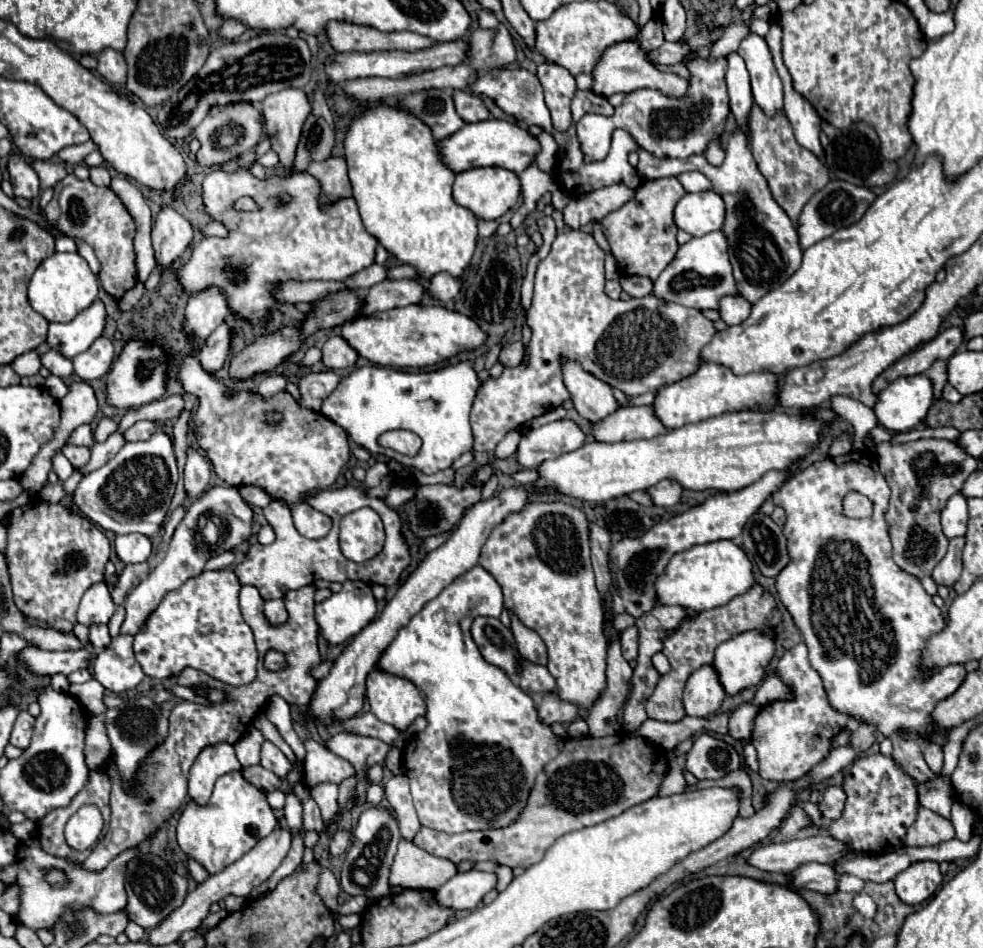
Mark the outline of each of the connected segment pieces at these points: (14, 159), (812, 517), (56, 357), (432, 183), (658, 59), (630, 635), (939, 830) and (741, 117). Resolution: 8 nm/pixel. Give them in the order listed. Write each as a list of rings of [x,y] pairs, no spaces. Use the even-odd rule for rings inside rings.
[[[12,155],[8,161],[8,171],[14,187],[16,197],[24,199],[36,199],[40,195],[40,185],[38,185],[38,175],[36,171],[24,161],[22,155]]]
[[[864,451],[826,457],[800,471],[800,475],[790,477],[772,499],[788,517],[784,535],[788,539],[790,563],[776,577],[778,595],[804,637],[810,651],[810,665],[820,673],[830,705],[840,713],[874,723],[884,737],[910,731],[932,743],[946,743],[948,731],[932,725],[932,711],[962,685],[966,671],[962,665],[948,665],[932,675],[920,671],[920,651],[924,649],[926,639],[944,627],[944,617],[932,603],[932,597],[924,591],[922,583],[892,561],[892,543],[884,519],[890,487],[878,471],[874,455]],[[848,491],[858,491],[872,501],[874,511],[868,519],[848,519],[842,515],[842,497]]]
[[[50,349],[46,355],[42,355],[42,365],[44,365],[52,375],[62,377],[62,379],[68,379],[68,377],[74,373],[72,361],[66,359],[66,357],[62,357],[60,353],[56,353],[56,351],[52,351],[52,349]]]
[[[378,103],[350,123],[344,151],[350,181],[354,187],[354,199],[358,203],[366,231],[374,235],[378,243],[398,261],[412,265],[422,279],[432,279],[436,273],[442,271],[450,273],[452,277],[460,277],[470,265],[476,249],[476,217],[470,209],[454,203],[454,173],[442,163],[442,155],[430,133],[430,127],[426,127],[420,119],[414,119],[402,109]]]
[[[666,41],[658,49],[646,53],[646,59],[650,59],[650,63],[654,63],[654,65],[674,65],[674,63],[680,63],[686,53],[688,53],[686,43],[682,43],[682,41],[668,43]]]
[[[632,625],[628,627],[622,635],[620,635],[620,643],[622,643],[622,655],[626,661],[632,661],[638,657],[638,627]]]
[[[920,807],[916,823],[908,829],[904,837],[904,845],[926,847],[926,845],[938,845],[942,841],[950,841],[952,837],[954,837],[954,827],[948,819],[936,815],[930,809]]]
[[[728,53],[726,61],[728,61],[726,87],[728,87],[728,97],[730,97],[730,111],[734,113],[738,127],[748,131],[748,115],[754,103],[754,97],[750,91],[750,77],[748,77],[744,59],[738,53]]]

